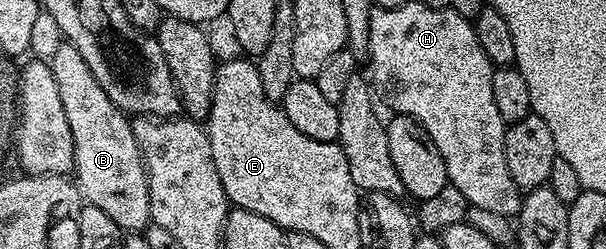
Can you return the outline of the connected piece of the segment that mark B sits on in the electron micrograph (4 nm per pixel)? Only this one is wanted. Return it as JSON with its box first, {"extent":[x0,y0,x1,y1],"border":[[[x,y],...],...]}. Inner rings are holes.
{"extent":[50,43,150,231],"border":[[[62,43],[50,59],[54,83],[58,83],[58,96],[62,99],[62,111],[66,113],[66,123],[70,125],[70,135],[74,143],[74,180],[87,204],[99,207],[118,223],[121,231],[144,231],[150,225],[150,191],[144,161],[140,158],[140,148],[134,139],[132,121],[112,102],[110,95],[102,91],[94,71],[86,67],[86,59],[78,52],[78,47]]]}

